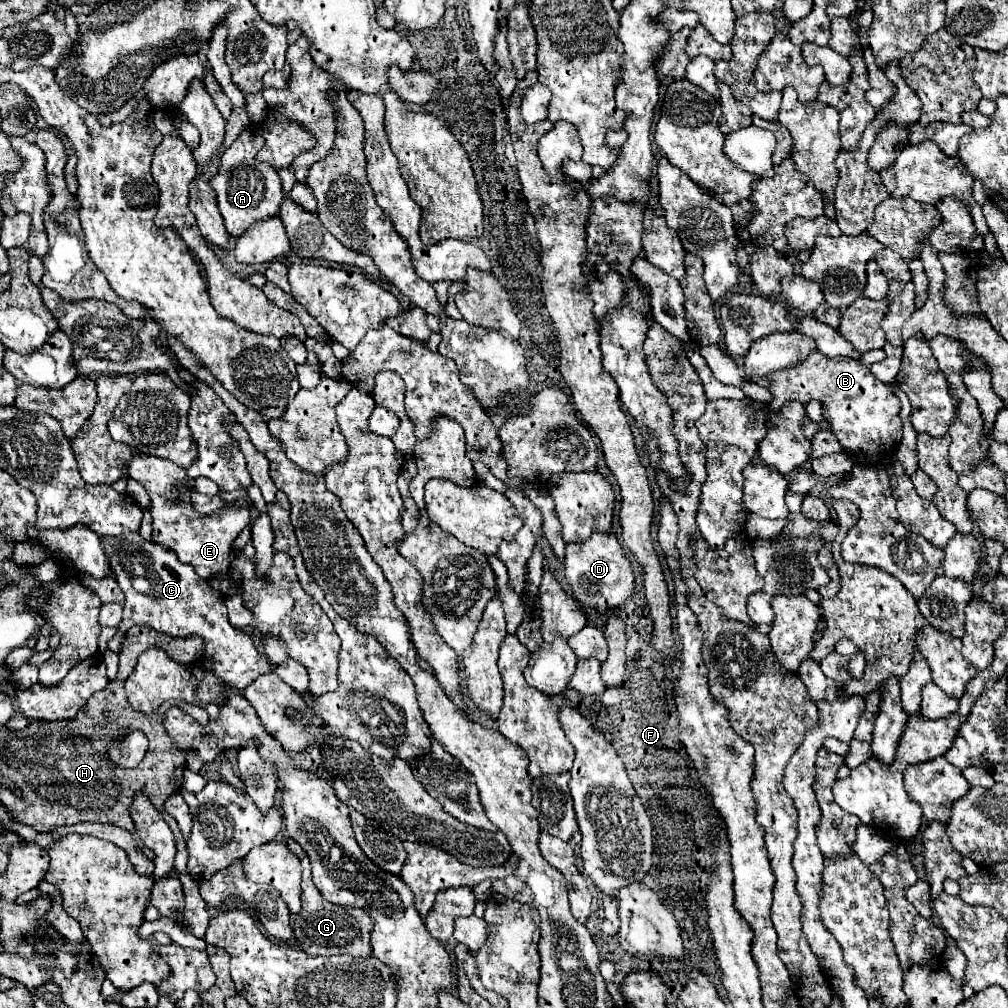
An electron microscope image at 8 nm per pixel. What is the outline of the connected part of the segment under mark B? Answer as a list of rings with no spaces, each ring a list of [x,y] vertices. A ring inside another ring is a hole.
[[[815,351],[797,367],[775,371],[753,381],[771,391],[773,399],[769,407],[773,411],[779,411],[785,403],[791,401],[801,401],[803,405],[807,405],[811,399],[821,401],[825,407],[823,417],[829,423],[827,431],[831,431],[839,439],[843,451],[855,457],[859,465],[887,467],[891,463],[885,459],[901,443],[903,437],[903,423],[899,417],[901,401],[883,381],[875,379],[869,367],[865,367],[861,361],[847,357],[829,359],[821,355],[821,351]]]

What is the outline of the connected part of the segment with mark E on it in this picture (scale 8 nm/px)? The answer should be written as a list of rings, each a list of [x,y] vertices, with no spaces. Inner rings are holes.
[[[137,453],[129,461],[129,477],[139,481],[151,497],[151,517],[153,517],[153,539],[163,547],[177,553],[181,563],[193,565],[197,575],[203,579],[225,575],[231,563],[231,543],[237,539],[241,529],[249,525],[249,509],[231,507],[223,513],[201,517],[191,507],[187,471],[177,467],[167,459]]]

